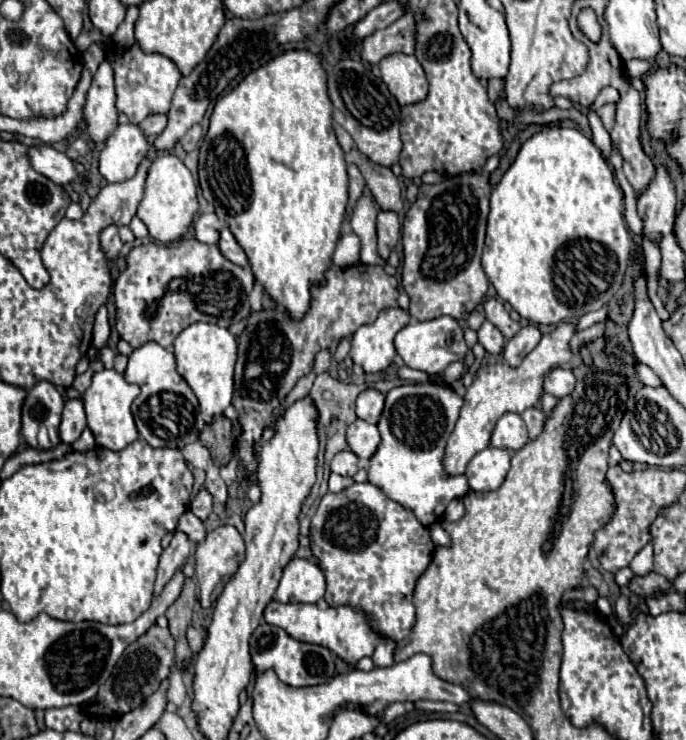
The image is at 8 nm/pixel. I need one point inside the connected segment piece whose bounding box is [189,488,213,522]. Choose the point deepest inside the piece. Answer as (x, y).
(201, 506)

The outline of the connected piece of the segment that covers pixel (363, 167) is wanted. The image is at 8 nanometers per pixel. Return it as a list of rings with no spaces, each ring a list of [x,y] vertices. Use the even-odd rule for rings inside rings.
[[[355,148],[345,154],[345,160],[357,164],[357,168],[361,170],[361,174],[367,182],[367,188],[371,190],[371,194],[373,194],[373,198],[375,198],[375,202],[379,204],[381,210],[399,212],[403,208],[399,180],[393,176],[393,172],[389,168],[375,166],[373,162],[369,162],[367,156],[363,156]]]

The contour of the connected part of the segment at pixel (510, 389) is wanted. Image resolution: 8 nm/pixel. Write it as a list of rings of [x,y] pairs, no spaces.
[[[559,324],[551,334],[545,334],[537,348],[525,356],[519,368],[509,368],[507,364],[487,364],[477,370],[475,382],[467,388],[465,404],[461,408],[461,416],[457,420],[457,426],[447,440],[445,456],[443,456],[443,468],[449,476],[459,476],[465,472],[467,462],[481,450],[489,446],[489,436],[495,426],[495,422],[505,412],[521,414],[527,408],[533,408],[541,394],[543,394],[543,378],[553,368],[575,368],[581,364],[581,358],[569,352],[569,340],[575,332],[573,324]]]

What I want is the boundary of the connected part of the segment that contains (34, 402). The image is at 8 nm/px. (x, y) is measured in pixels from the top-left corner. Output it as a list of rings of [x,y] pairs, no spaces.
[[[41,380],[31,390],[27,390],[27,396],[23,402],[23,436],[29,446],[37,448],[39,424],[47,426],[53,446],[57,446],[61,442],[59,434],[57,434],[57,426],[61,420],[63,404],[65,404],[63,396],[47,380]]]

